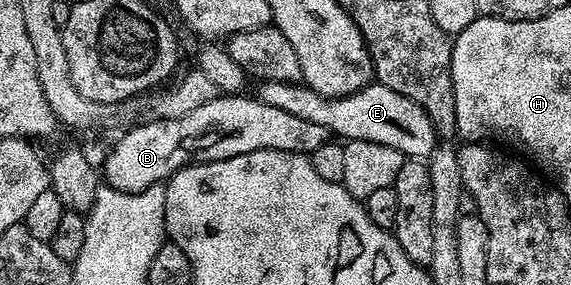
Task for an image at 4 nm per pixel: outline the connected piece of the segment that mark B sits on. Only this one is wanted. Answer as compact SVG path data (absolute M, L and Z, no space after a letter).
M249 94L223 95L217 99L208 101L208 105L200 105L200 109L193 113L184 113L184 117L175 119L151 118L151 123L142 123L131 131L126 131L114 143L114 148L106 155L106 171L104 167L104 179L109 186L117 191L136 193L148 189L157 183L165 184L181 167L187 167L193 163L211 163L212 161L224 161L228 157L236 157L240 153L252 153L253 151L295 151L298 155L309 157L316 148L324 145L331 138L328 129L324 125L315 125L313 121L304 121L284 109L276 109L276 105L264 105L257 97Z

